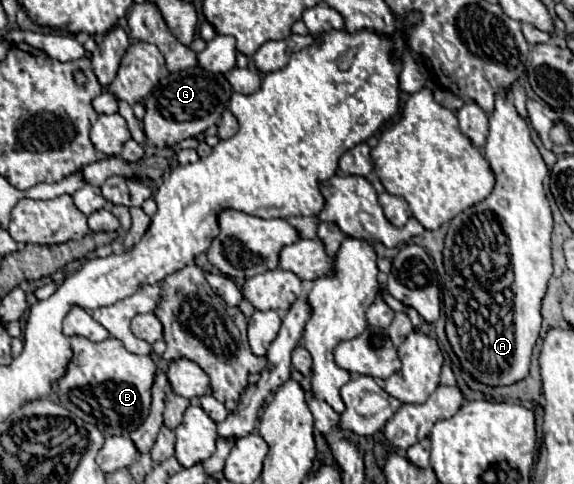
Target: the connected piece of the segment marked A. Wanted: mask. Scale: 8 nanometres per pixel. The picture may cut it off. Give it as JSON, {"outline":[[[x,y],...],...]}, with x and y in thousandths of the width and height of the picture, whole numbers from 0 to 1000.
{"outline":[[[864,200],[864,229],[854,238],[854,279],[843,304],[843,324],[864,366],[864,382],[843,415],[791,448],[780,469],[774,498],[774,552],[780,585],[770,622],[777,647],[777,696],[801,742],[805,762],[840,795],[878,800],[909,787],[923,771],[927,725],[944,676],[941,634],[951,610],[955,576],[962,572],[962,440],[948,403],[948,366],[955,362],[955,349],[927,295],[920,254],[899,233],[885,200]]]}

